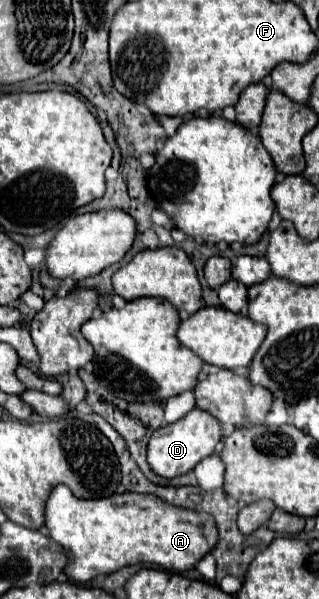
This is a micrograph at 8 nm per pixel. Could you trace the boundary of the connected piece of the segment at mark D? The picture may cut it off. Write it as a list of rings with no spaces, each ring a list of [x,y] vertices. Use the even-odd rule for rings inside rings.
[[[194,408],[184,418],[180,418],[178,422],[168,424],[164,428],[158,428],[152,434],[150,444],[148,444],[148,464],[162,478],[182,476],[182,474],[190,472],[200,460],[214,454],[220,440],[222,440],[220,422],[216,418],[212,418],[208,412]]]

